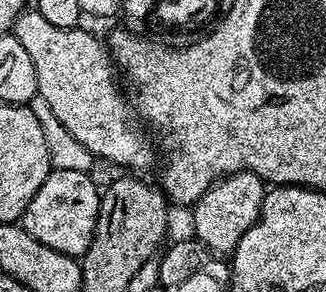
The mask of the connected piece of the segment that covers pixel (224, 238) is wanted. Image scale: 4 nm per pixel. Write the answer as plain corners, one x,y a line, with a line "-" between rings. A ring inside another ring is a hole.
231,173
229,177
215,181
206,195
202,195
202,199
191,206
192,225
196,228
195,240
201,241
209,254
231,255
238,247
242,235
246,235
246,231
250,231
250,227
259,221
265,192
266,182
253,173

